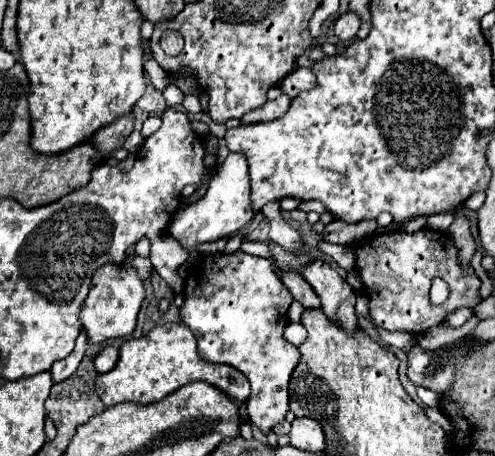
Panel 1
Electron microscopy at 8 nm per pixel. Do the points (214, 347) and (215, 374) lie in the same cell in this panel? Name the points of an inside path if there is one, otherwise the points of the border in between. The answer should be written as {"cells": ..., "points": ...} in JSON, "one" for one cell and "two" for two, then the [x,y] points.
{"cells":"two","points":[[179,321],[192,330],[197,341],[198,355],[202,361],[231,365],[246,376],[250,384],[251,393],[248,400],[244,403]]}

